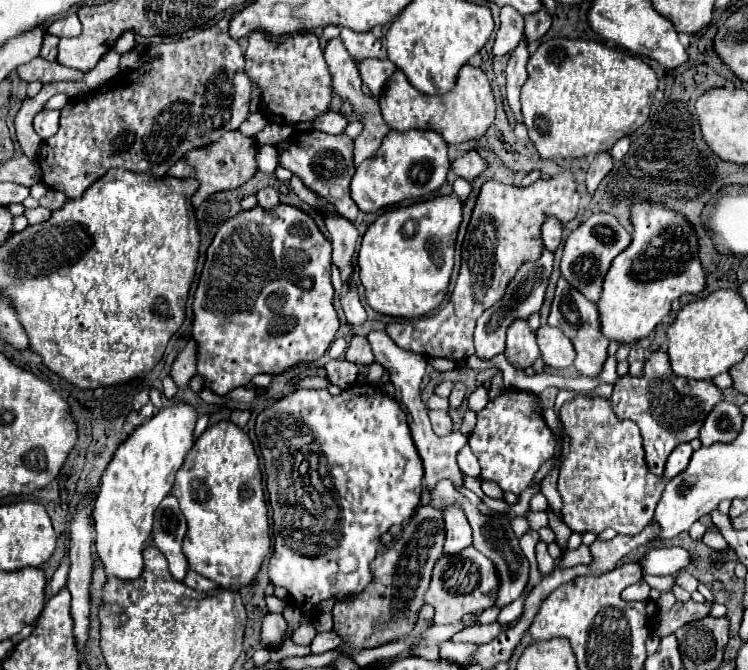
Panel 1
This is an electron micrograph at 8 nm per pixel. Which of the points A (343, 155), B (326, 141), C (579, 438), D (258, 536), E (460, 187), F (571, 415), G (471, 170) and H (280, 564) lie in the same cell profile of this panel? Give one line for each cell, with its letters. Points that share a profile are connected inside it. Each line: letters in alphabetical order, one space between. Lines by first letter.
A B
C F
D
E
G
H

